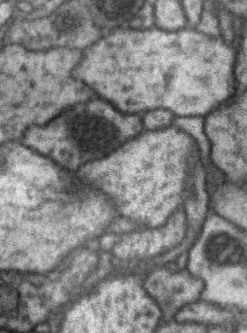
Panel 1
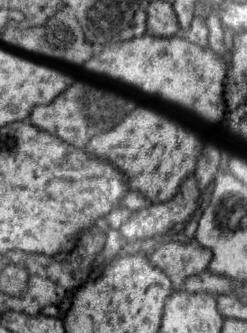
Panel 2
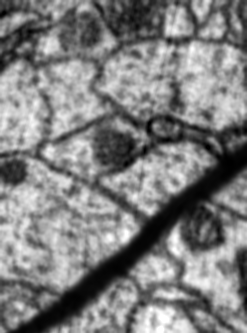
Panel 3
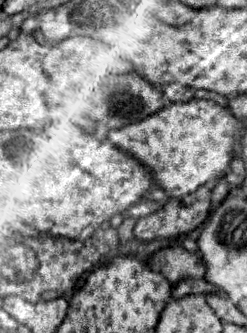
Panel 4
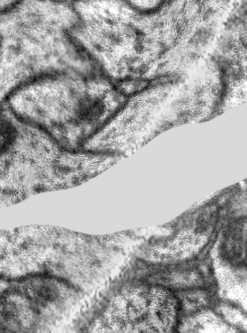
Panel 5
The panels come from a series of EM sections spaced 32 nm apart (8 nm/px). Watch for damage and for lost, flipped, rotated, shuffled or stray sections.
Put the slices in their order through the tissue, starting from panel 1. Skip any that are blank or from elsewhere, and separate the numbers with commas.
1, 2, 3, 4, 5

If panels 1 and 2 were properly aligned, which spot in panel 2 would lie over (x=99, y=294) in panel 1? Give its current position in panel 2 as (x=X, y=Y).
(x=106, y=276)

